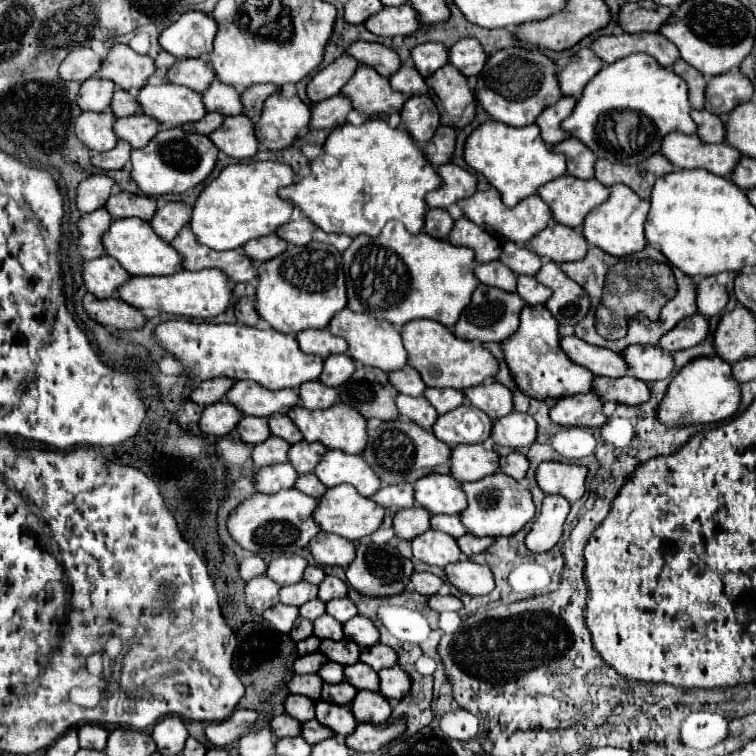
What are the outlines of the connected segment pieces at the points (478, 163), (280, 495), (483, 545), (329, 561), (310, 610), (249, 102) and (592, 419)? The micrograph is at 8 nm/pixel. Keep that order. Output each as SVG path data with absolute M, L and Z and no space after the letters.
M488 120L468 136L464 160L478 174L484 174L496 190L502 192L502 200L510 208L520 200L536 194L542 184L566 174L564 154L556 154L548 144L544 144L540 128L536 128L536 124L514 128L496 120Z
M296 488L280 490L276 494L254 494L252 498L244 500L234 514L230 514L228 532L242 548L252 550L254 554L296 552L308 546L308 542L320 532L318 524L312 520L316 504L316 498Z
M466 534L466 536L458 538L458 546L460 546L460 550L462 550L464 556L474 556L474 554L486 552L494 540L496 540L496 538L490 538L490 536L480 538L480 536L470 536L470 534Z
M320 532L310 542L310 552L314 560L322 566L344 566L346 568L356 556L356 544L350 540L344 540L342 536Z
M310 600L308 604L304 604L304 606L300 606L300 616L304 616L304 618L308 618L308 620L316 620L316 618L320 618L322 614L326 614L326 604L322 602L322 600Z
M256 84L256 86L250 86L242 92L242 104L244 104L244 114L250 116L254 122L260 118L260 112L262 112L262 106L264 106L264 100L268 96L272 96L272 92L280 92L280 86L274 86L274 84Z
M594 392L560 398L552 406L550 418L554 424L560 424L560 426L596 428L608 422L608 416L604 414L604 400L600 400L600 396L596 396Z

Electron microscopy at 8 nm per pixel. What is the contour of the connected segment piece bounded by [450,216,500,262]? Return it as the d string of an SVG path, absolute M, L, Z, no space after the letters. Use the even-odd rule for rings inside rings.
M466 216L456 220L450 232L450 242L472 248L476 252L476 262L492 262L500 256L500 240L478 224L472 224Z

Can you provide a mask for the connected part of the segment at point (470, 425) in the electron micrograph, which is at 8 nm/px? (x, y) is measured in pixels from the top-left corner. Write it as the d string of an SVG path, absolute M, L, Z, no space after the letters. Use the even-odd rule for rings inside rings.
M464 404L438 416L432 432L450 444L450 448L458 444L480 444L490 438L492 420L478 408L472 408L472 404Z

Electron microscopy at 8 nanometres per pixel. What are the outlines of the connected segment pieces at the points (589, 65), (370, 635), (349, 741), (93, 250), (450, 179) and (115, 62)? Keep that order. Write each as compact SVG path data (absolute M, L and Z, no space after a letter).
M582 48L574 56L574 60L560 72L562 94L580 98L588 80L592 80L602 70L602 66L604 66L604 62L590 48Z
M354 616L352 620L348 620L344 624L344 636L348 640L354 640L362 648L374 646L378 642L378 638L380 638L374 620L370 620L366 616Z
M404 720L388 722L388 724L358 724L356 732L346 738L346 746L356 752L376 752L382 746L402 738L406 730Z
M100 208L92 214L84 214L78 228L80 228L80 248L78 252L82 254L84 260L92 260L92 258L100 258L104 256L104 244L102 244L102 236L104 232L110 228L110 224L114 222L114 218L108 214L106 208Z
M456 164L440 166L438 174L442 178L442 186L426 196L428 208L448 208L478 190L478 176Z
M114 44L110 54L102 60L98 78L108 78L116 82L122 90L140 90L150 74L154 74L156 64L150 56L134 52L128 44Z

